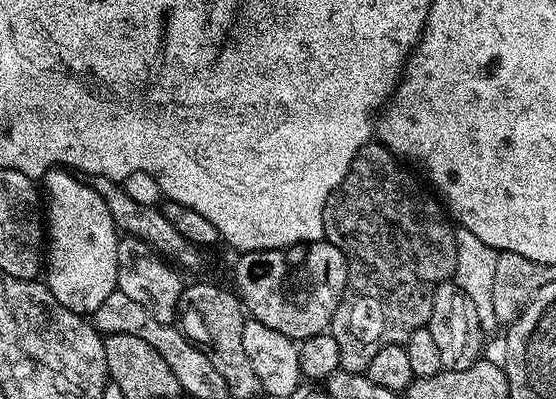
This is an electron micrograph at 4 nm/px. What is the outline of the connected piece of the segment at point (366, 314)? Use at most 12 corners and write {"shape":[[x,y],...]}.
{"shape":[[382,143],[325,205],[347,284],[329,333],[364,374],[455,274],[456,228]]}

